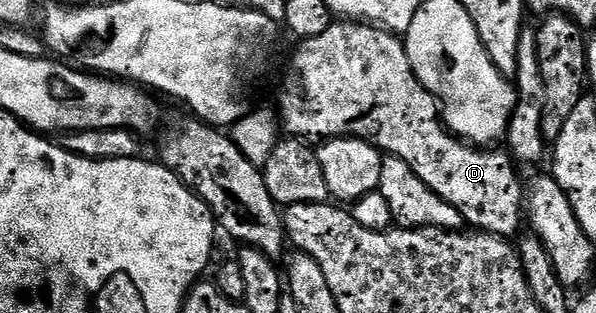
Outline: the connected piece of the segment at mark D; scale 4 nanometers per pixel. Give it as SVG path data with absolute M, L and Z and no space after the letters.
M338 19L330 24L328 31L299 40L297 45L298 50L290 57L282 90L278 93L276 110L281 128L289 136L299 139L359 137L381 149L383 154L404 159L440 199L452 203L452 207L460 211L467 226L498 237L513 238L518 229L518 212L522 209L522 181L518 178L514 158L498 147L475 147L454 136L442 124L440 106L414 74L401 36L377 25Z

